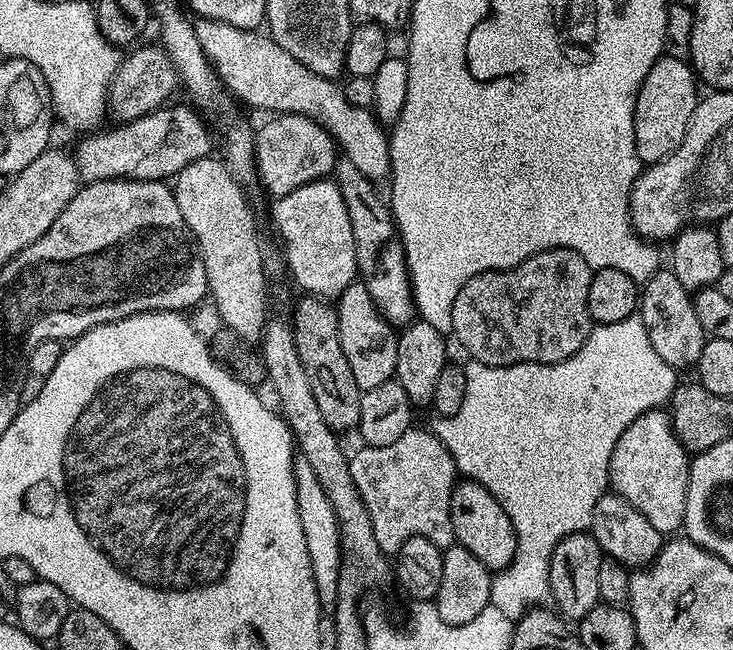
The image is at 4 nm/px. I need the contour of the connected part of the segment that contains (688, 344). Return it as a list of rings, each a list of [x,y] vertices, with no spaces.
[[[671,270],[658,271],[642,284],[638,315],[646,326],[646,334],[650,334],[654,351],[666,366],[677,370],[691,369],[696,365],[706,339],[702,325],[698,323],[698,314],[694,314],[693,299],[693,293],[678,282]]]

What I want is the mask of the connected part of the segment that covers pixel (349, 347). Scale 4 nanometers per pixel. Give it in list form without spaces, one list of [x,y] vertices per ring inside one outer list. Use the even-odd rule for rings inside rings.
[[[362,282],[346,286],[339,300],[335,301],[334,307],[338,314],[342,354],[346,354],[346,362],[350,362],[354,382],[358,382],[358,386],[363,390],[382,386],[382,382],[393,379],[398,362],[398,332],[378,310],[374,298],[370,298],[370,290],[366,290]]]

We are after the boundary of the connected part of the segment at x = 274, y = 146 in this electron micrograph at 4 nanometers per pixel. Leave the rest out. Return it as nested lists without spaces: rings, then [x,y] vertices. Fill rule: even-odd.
[[[276,114],[265,122],[261,128],[255,129],[256,137],[256,174],[259,183],[264,183],[264,188],[269,192],[269,197],[275,198],[290,194],[290,190],[298,190],[298,186],[306,186],[315,180],[323,180],[333,175],[338,149],[335,141],[328,135],[328,131],[311,120],[308,116],[295,114]]]

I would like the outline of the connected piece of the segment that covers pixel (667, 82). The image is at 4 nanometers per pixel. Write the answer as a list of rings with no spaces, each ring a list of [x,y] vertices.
[[[663,55],[654,62],[650,74],[642,82],[634,110],[634,142],[641,165],[662,162],[686,138],[690,118],[698,103],[696,96],[698,77],[688,60]]]

